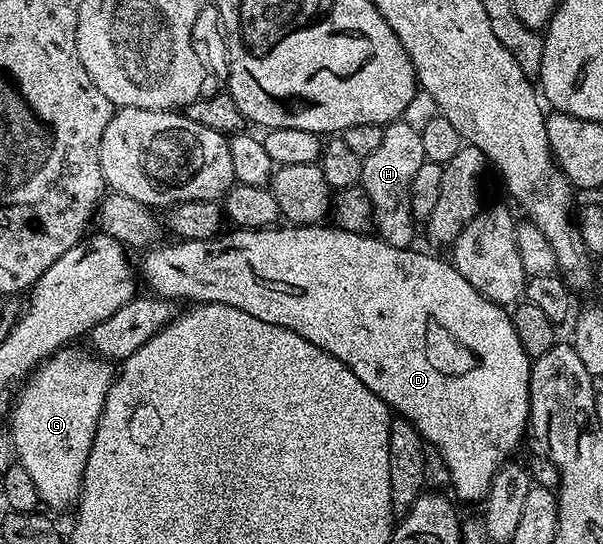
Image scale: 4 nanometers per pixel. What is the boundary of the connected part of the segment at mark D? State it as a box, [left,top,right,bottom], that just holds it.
[143,224,532,502]

